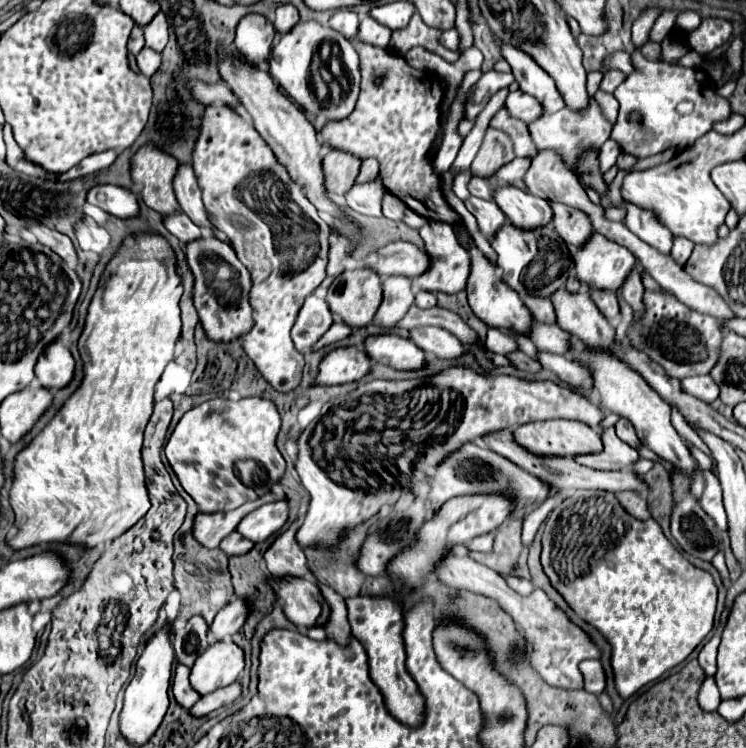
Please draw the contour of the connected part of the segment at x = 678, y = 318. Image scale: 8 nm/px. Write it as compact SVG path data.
M646 292L644 294L646 314L644 320L634 324L632 334L628 336L632 346L646 352L654 362L658 362L668 376L688 378L698 374L710 374L710 368L722 356L722 330L718 320L708 314L698 314L684 304L680 304L672 294Z

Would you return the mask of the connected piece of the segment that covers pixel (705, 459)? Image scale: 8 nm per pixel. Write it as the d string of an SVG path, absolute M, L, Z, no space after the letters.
M690 444L690 452L692 452L692 456L696 458L700 470L710 470L710 468L712 468L712 460L710 460L710 456L706 456L704 452L700 452L694 444Z

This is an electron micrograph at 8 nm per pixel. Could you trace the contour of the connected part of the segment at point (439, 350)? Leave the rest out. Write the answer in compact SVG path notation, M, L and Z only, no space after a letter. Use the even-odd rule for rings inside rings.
M422 326L410 330L412 342L422 348L428 356L438 356L446 360L458 360L462 354L466 354L466 348L462 342L452 336L450 332L436 328L436 326Z

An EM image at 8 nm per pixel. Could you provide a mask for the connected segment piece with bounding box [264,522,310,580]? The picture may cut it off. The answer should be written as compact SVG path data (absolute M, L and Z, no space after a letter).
M292 522L292 526L288 530L284 530L276 538L276 542L268 548L268 552L264 554L266 568L268 568L270 576L276 580L282 580L286 576L302 578L310 572L308 564L306 564L306 554L298 546L294 534L296 534L296 526Z

